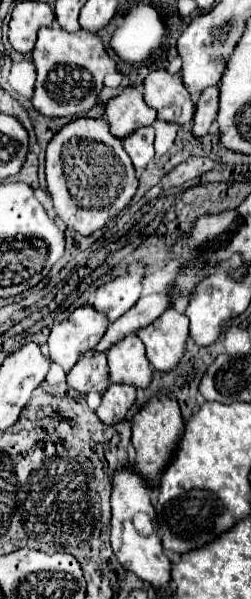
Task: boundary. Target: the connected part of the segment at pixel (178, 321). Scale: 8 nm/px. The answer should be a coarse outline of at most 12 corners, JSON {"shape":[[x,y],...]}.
{"shape":[[168,309],[140,329],[156,371],[174,371],[186,353],[188,317]]}

